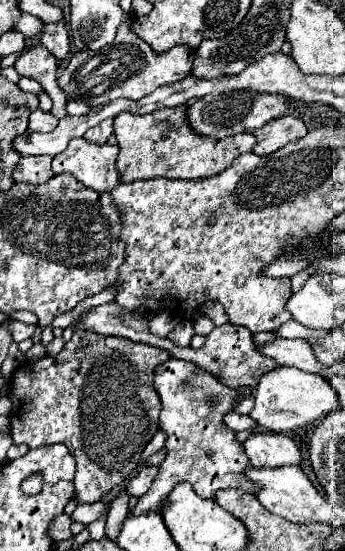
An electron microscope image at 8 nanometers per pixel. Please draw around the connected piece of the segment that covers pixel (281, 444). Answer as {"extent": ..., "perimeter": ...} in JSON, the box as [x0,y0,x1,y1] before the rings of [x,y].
{"extent":[244,433,302,467],"perimeter":[[[256,433],[244,441],[244,451],[254,467],[300,465],[302,455],[288,435]]]}

